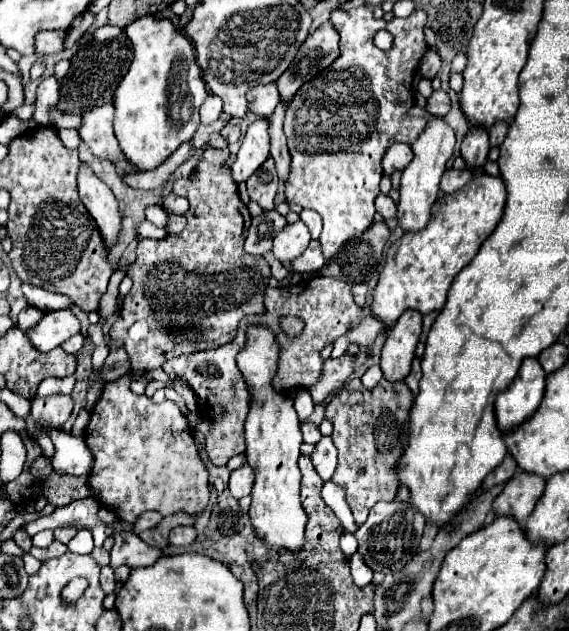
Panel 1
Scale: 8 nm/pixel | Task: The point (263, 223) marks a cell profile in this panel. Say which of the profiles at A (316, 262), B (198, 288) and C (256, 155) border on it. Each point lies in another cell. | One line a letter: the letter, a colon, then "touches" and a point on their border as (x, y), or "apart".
A: apart
B: touches (244, 242)
C: apart

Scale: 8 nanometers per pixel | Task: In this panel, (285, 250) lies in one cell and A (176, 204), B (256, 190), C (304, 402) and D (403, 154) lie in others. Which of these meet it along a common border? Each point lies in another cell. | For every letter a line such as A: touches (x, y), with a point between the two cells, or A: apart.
A: apart
B: apart
C: apart
D: apart

